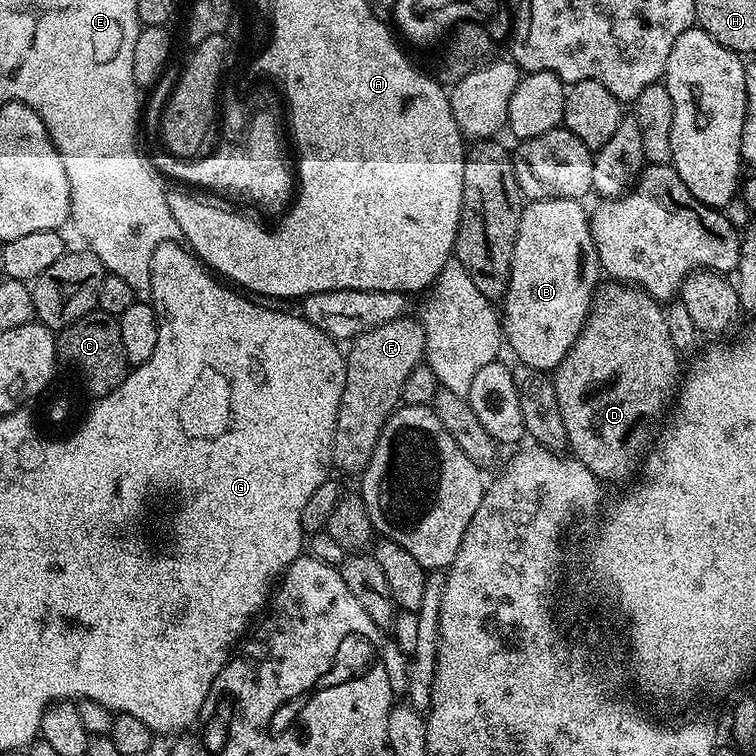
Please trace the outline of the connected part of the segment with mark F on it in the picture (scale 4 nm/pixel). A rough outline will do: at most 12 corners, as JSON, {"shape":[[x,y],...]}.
{"shape":[[405,314],[350,342],[335,471],[363,473],[425,359]]}

